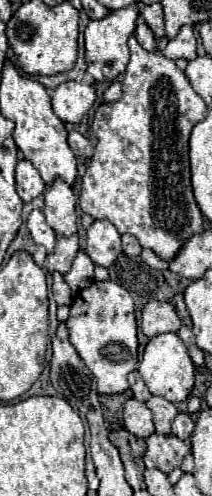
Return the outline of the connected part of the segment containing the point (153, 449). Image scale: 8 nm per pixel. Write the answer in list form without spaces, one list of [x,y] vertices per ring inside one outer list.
[[[152,433],[146,439],[144,463],[146,463],[146,467],[156,467],[164,473],[170,473],[172,469],[180,467],[184,455],[188,455],[188,453],[190,453],[190,447],[186,441],[182,441],[174,435]]]

